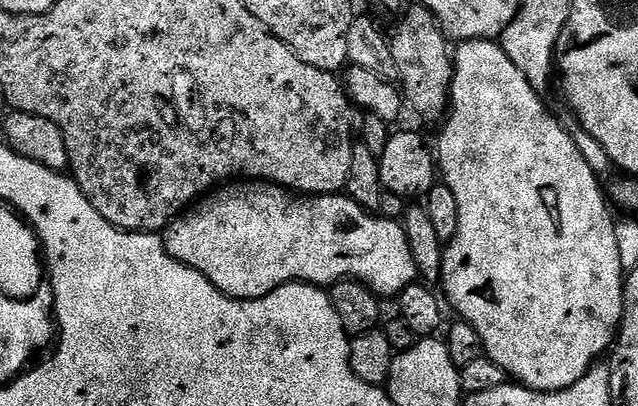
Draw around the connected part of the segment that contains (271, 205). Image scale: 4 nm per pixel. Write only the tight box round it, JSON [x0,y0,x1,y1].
[163,180,418,298]

